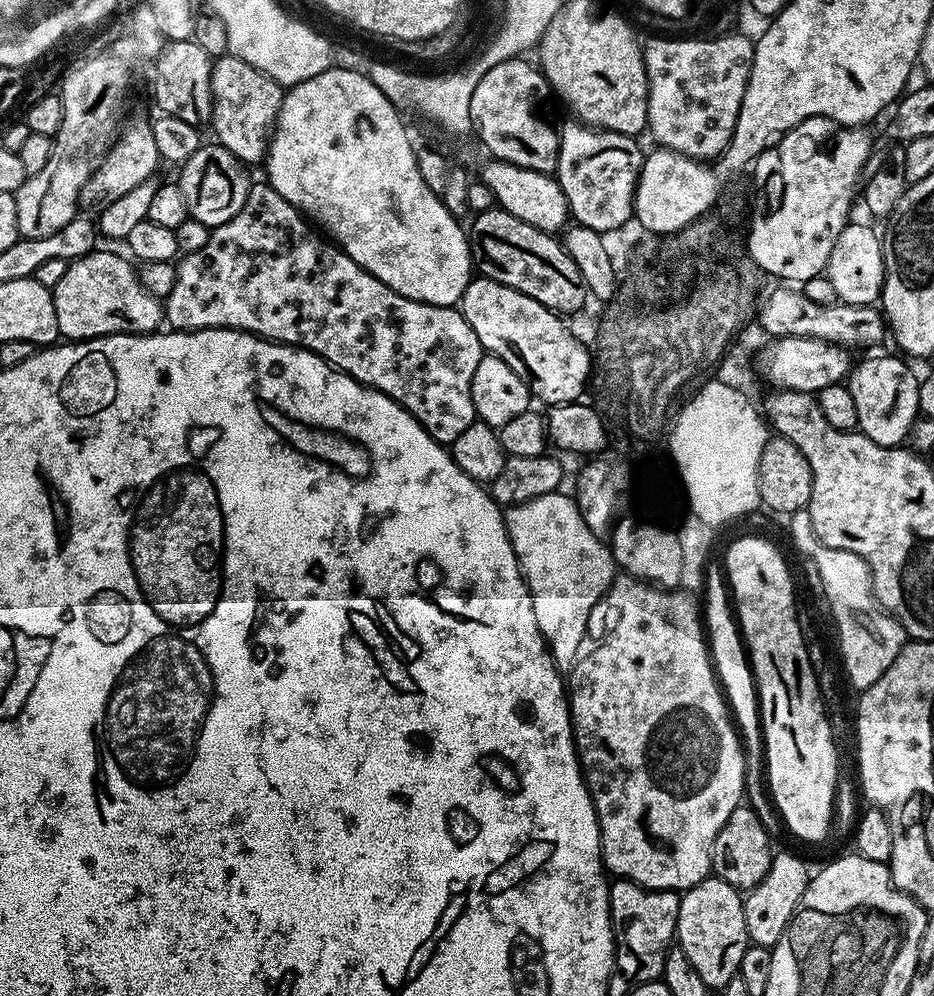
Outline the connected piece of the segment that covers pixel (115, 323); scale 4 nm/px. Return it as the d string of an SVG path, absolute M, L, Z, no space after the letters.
M93 250L87 256L71 261L66 274L62 274L62 279L52 289L54 314L58 314L61 337L68 342L79 342L97 340L99 336L157 331L162 324L161 301L144 289L133 261L127 255L100 251Z

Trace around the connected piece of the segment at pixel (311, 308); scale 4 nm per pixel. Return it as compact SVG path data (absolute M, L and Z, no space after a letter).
M261 182L253 183L248 189L248 197L230 222L220 224L212 229L210 242L202 246L202 250L189 252L176 264L176 281L174 290L166 298L166 320L173 329L195 330L197 328L233 328L239 332L251 332L254 336L262 336L265 340L274 340L277 344L290 344L298 348L305 348L318 354L332 367L345 372L366 388L377 388L386 394L395 404L401 404L415 420L432 435L432 439L441 445L451 445L476 420L476 411L472 405L472 379L474 370L478 370L478 362L482 349L478 342L478 334L470 330L470 322L455 307L440 308L437 304L423 304L420 300L409 300L408 297L395 292L386 286L374 274L370 274L358 262L351 260L335 243L329 242L319 231L311 232L308 229L309 221L302 215L300 209L295 208L282 194L272 189L271 184Z

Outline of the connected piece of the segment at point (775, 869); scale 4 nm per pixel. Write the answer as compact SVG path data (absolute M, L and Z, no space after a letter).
M777 851L772 857L772 865L766 874L766 878L762 878L762 882L758 882L753 888L747 889L744 896L744 917L746 918L746 930L748 931L748 939L751 943L760 944L764 948L775 948L778 941L782 938L782 934L786 930L786 926L792 921L792 915L795 914L800 906L800 899L804 896L804 891L808 889L810 879L810 871L792 852Z

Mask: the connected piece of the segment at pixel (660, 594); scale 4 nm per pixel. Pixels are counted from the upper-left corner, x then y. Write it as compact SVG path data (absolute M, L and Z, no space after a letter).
M627 574L617 575L613 579L610 597L612 596L612 604L616 607L616 625L613 626L612 633L589 656L581 655L575 661L571 669L573 672L572 684L570 680L570 715L578 763L588 786L588 794L592 797L592 804L596 807L596 819L600 822L600 854L605 869L613 877L616 875L616 878L639 884L642 888L658 892L676 892L693 888L713 871L710 855L712 841L722 830L730 814L734 814L734 810L741 807L745 799L745 767L738 728L730 715L729 705L713 667L701 609L699 607L696 609L697 597L683 590L664 591L668 590Z

